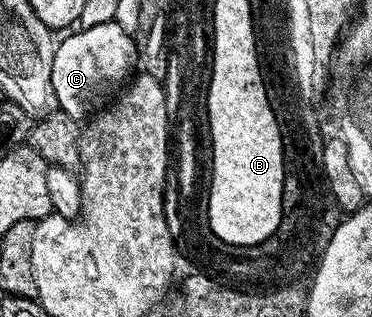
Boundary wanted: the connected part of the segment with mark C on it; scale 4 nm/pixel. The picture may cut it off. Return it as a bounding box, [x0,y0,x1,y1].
[50,20,138,119]

